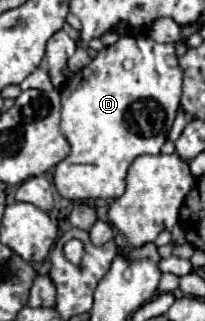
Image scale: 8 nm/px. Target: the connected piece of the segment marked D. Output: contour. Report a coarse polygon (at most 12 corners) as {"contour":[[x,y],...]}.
{"contour":[[119,37],[61,87],[55,187],[121,197],[179,111],[175,45]]}

